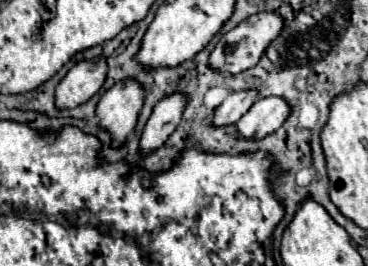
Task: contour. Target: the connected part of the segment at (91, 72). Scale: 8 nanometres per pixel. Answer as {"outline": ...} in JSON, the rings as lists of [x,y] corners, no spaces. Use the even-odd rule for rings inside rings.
{"outline":[[[102,58],[78,62],[64,80],[56,86],[56,106],[58,110],[76,108],[90,100],[106,80],[106,62]]]}

